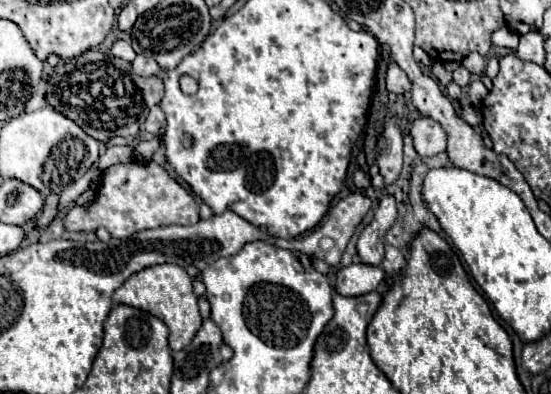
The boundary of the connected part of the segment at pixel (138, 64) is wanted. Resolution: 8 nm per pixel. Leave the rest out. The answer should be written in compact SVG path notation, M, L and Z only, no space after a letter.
M137 55L135 61L133 61L133 71L137 75L141 75L141 77L151 77L151 75L159 75L161 67L155 61L151 61L151 59L143 57L143 55Z

